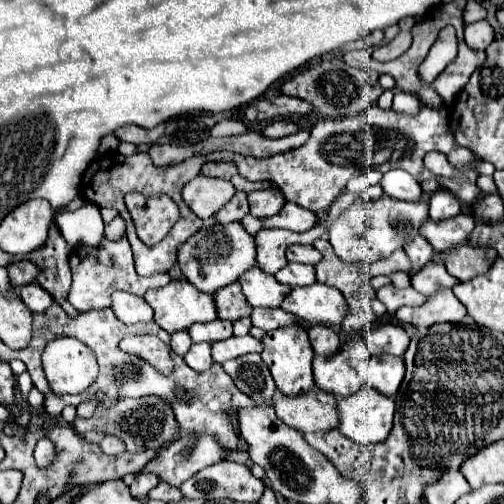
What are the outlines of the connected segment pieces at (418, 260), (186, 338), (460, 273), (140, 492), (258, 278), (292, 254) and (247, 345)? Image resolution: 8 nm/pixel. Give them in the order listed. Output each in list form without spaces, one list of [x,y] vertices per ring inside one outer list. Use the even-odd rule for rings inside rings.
[[[420,235],[414,237],[408,245],[404,245],[404,251],[412,261],[412,271],[420,271],[434,255],[434,249],[430,247],[430,243],[424,241],[424,237]]]
[[[176,331],[176,333],[170,335],[170,347],[176,355],[186,355],[190,345],[192,345],[192,339],[186,331]]]
[[[468,241],[448,249],[448,257],[446,257],[446,271],[454,277],[458,277],[460,281],[468,281],[470,277],[484,273],[490,263],[498,257],[498,253],[494,249],[482,249],[482,247],[472,247]]]
[[[138,473],[136,479],[134,479],[134,483],[130,485],[130,493],[132,493],[136,499],[146,499],[148,491],[150,491],[152,487],[156,487],[158,481],[160,481],[160,479],[158,479],[156,475],[150,475],[150,473]]]
[[[260,267],[248,269],[240,279],[246,301],[252,307],[280,307],[284,297],[290,293],[290,285],[280,285],[274,275],[264,273]]]
[[[292,245],[292,247],[288,247],[286,257],[288,257],[288,261],[298,261],[298,263],[316,265],[322,255],[320,255],[320,251],[314,249],[312,245]]]
[[[252,335],[244,337],[230,337],[224,341],[214,341],[212,343],[212,359],[216,363],[224,363],[228,359],[236,359],[246,353],[260,353],[262,351],[262,341],[254,339]]]

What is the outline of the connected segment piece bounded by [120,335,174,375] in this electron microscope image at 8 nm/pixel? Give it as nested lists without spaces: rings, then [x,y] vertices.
[[[128,335],[126,339],[120,342],[120,348],[130,355],[148,359],[148,363],[152,363],[160,373],[170,373],[174,363],[170,359],[168,347],[152,335]]]

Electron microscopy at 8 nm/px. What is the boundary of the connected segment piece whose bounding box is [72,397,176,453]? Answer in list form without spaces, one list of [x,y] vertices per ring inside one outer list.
[[[140,397],[140,399],[126,399],[126,401],[116,401],[102,419],[74,419],[72,427],[76,433],[84,435],[86,431],[108,431],[120,437],[126,443],[128,451],[144,451],[148,447],[158,447],[164,443],[170,443],[174,439],[174,429],[176,429],[176,419],[166,401],[160,401],[158,397]]]

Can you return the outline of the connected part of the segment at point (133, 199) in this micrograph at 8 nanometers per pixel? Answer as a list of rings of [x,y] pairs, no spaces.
[[[139,192],[127,193],[125,205],[134,219],[136,233],[146,245],[156,245],[168,235],[178,221],[178,205],[165,194],[145,197]]]

